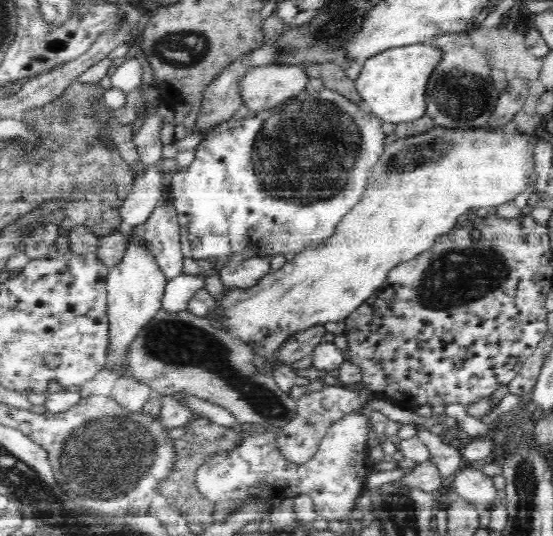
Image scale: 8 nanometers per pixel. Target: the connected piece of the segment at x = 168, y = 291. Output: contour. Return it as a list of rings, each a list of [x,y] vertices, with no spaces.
[[[200,276],[190,279],[173,278],[167,282],[164,290],[163,310],[168,310],[169,313],[188,311],[190,297],[197,294],[197,289],[205,287],[205,282]]]

